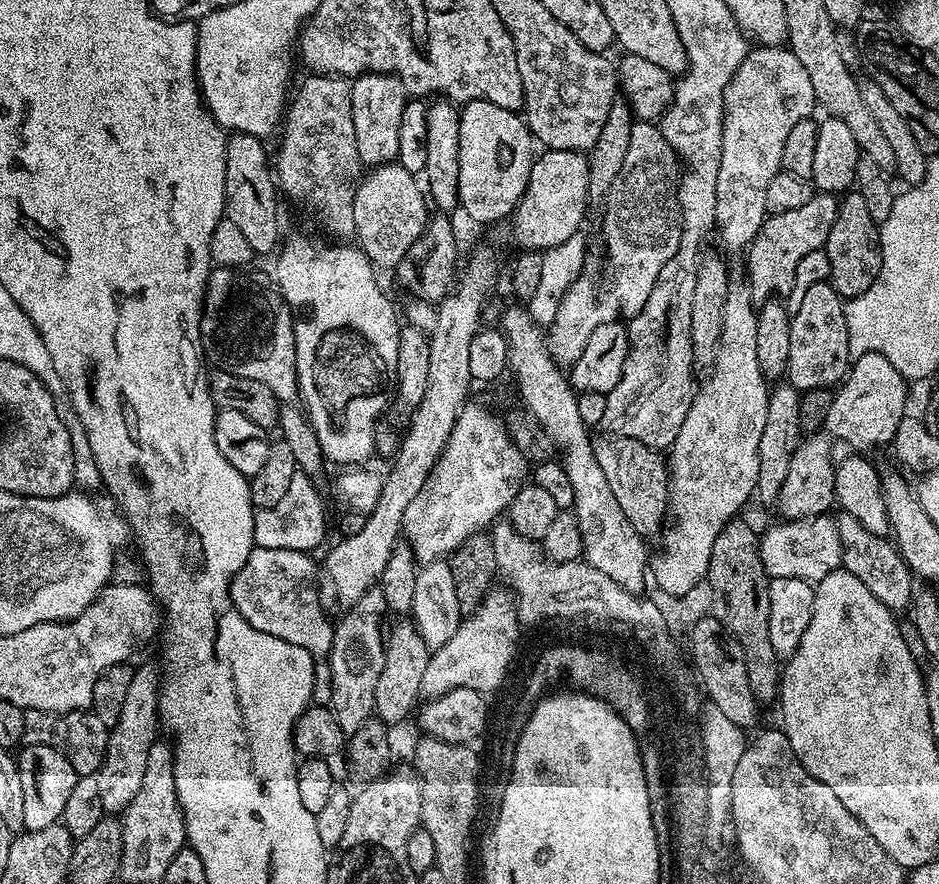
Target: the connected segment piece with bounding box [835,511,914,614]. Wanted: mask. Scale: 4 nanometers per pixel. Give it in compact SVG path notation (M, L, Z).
M845 511L839 515L835 521L844 547L843 571L854 574L854 578L858 578L858 582L862 582L862 586L866 586L866 590L870 590L870 594L874 594L874 598L878 598L878 602L882 602L882 606L886 606L893 614L900 614L908 606L910 608L914 600L914 593L910 590L914 576L901 553L892 549L885 537L870 534L870 530L866 530L858 518Z

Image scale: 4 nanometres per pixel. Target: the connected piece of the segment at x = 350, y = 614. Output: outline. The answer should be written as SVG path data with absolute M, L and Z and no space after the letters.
M375 584L333 625L332 646L328 653L328 679L331 682L331 702L328 706L346 736L356 733L362 722L373 713L373 692L385 660L386 636L384 630L382 634L382 624L387 614L383 590Z

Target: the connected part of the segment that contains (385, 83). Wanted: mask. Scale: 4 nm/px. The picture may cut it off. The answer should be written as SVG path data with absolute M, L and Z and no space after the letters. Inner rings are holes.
M365 72L364 75L355 77L351 86L354 142L358 146L361 165L393 163L398 154L398 130L402 127L402 110L406 103L402 82L386 72Z

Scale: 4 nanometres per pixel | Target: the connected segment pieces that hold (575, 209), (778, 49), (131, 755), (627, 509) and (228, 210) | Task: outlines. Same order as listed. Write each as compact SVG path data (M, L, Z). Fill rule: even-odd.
M544 150L533 159L528 185L510 217L512 236L517 249L547 250L561 246L572 235L581 231L584 203L589 203L588 156L566 150Z
M787 46L753 47L738 66L724 94L726 111L721 142L721 166L717 172L716 227L726 251L743 253L769 215L766 190L770 190L770 182L782 170L782 146L786 146L790 130L794 130L800 120L809 119L813 115L812 108L815 109L817 103L810 74L806 74L802 62L798 62L792 49Z
M144 664L123 685L126 696L122 701L121 716L117 724L110 728L108 749L100 771L94 779L98 782L100 797L105 809L123 810L129 800L142 786L142 774L146 774L146 754L150 746L157 743L158 713L156 703L160 700L160 672L152 664Z
M631 434L625 436L591 437L594 458L606 474L611 493L630 520L634 530L643 538L661 531L668 511L668 466L659 451L648 448ZM664 520L664 521L663 521ZM661 523L661 524L660 524Z
M233 132L227 137L224 149L224 210L230 222L234 222L242 230L253 253L277 251L280 240L280 224L276 221L276 196L278 184L270 167L270 152L264 149L265 141L259 136L251 136L245 132Z

